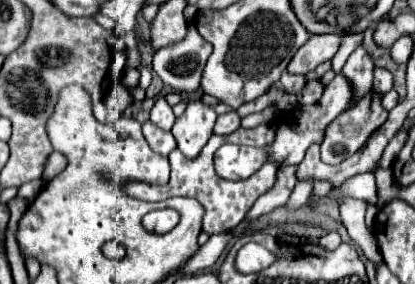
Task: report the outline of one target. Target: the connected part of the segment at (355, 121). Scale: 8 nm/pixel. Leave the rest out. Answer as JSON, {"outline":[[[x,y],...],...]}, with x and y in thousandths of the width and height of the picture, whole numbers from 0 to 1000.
{"outline":[[[892,313],[848,384],[829,391],[786,447],[786,482],[776,496],[776,567],[790,581],[824,574],[839,546],[853,546],[930,419],[935,391],[920,377],[920,327]]]}

